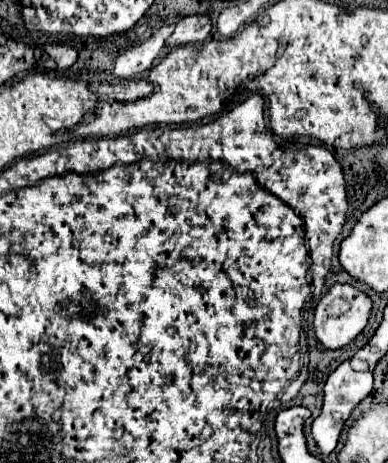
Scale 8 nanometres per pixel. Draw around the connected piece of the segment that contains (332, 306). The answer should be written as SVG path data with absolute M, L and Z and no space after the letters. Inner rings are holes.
M338 283L334 287L330 287L330 291L320 299L320 303L316 305L316 315L314 315L314 329L316 329L316 337L318 341L326 347L326 349L338 349L348 345L352 339L356 339L362 329L366 327L368 319L370 319L370 309L372 309L372 301L366 293L358 291L356 287L348 285L348 283Z

